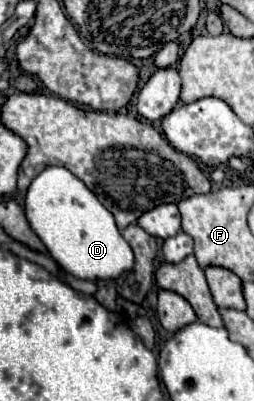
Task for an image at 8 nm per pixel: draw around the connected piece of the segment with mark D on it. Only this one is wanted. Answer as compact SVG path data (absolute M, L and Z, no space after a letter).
M47 167L31 181L25 195L25 215L49 255L63 271L77 279L117 279L135 263L133 251L121 237L113 215L65 167Z

